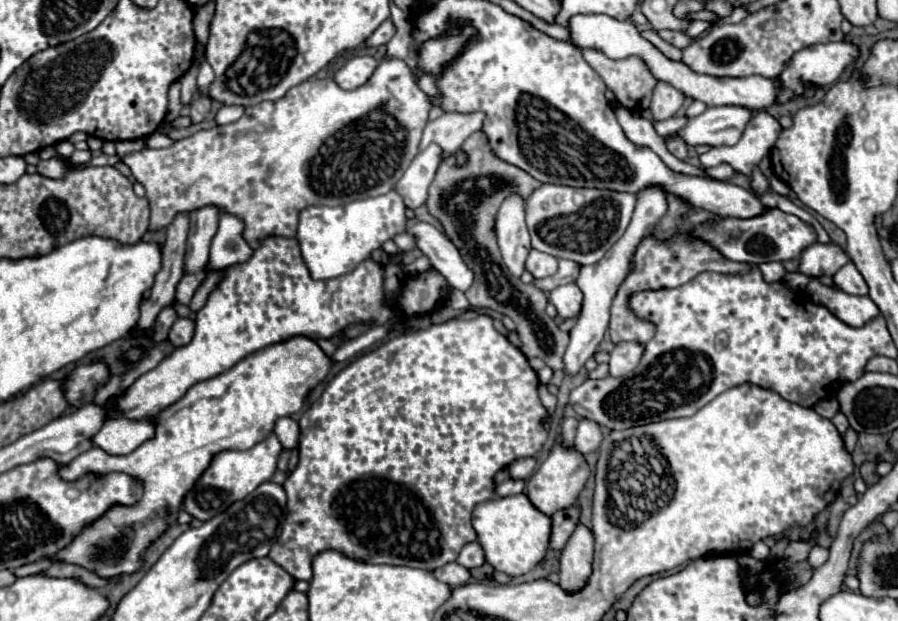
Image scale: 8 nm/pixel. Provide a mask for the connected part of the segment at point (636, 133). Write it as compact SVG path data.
M615 102L615 116L625 132L625 136L637 144L637 146L645 146L645 148L651 148L661 160L665 160L665 164L669 164L669 168L673 168L675 172L693 172L693 174L703 174L703 170L687 164L687 162L681 162L677 160L673 154L667 152L667 146L665 146L665 140L655 132L655 128L651 126L649 120L645 118L635 118L631 116L631 112L621 106L619 102Z

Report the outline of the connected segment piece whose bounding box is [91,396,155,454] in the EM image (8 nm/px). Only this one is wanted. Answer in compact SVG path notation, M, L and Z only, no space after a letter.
M115 396L105 402L105 422L101 430L91 436L91 444L105 450L107 454L129 454L145 440L155 436L155 418L145 416L139 420L127 418L115 404Z

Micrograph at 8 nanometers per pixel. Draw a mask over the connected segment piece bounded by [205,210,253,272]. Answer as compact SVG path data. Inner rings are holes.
M225 210L221 212L219 230L211 242L209 262L205 266L205 272L225 270L233 264L239 264L241 260L249 260L249 252L253 252L253 248L245 242L243 228L245 222L239 216L233 216Z

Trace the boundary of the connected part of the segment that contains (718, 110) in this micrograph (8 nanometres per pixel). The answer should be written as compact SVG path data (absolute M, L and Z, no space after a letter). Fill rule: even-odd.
M709 106L701 116L689 118L687 124L671 136L679 136L689 146L699 144L737 144L741 128L753 118L747 108L737 106Z

